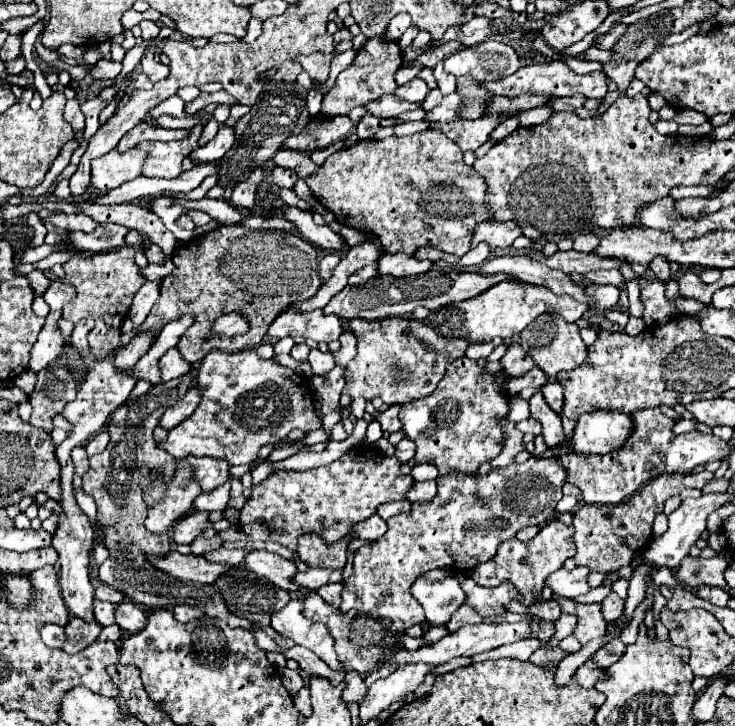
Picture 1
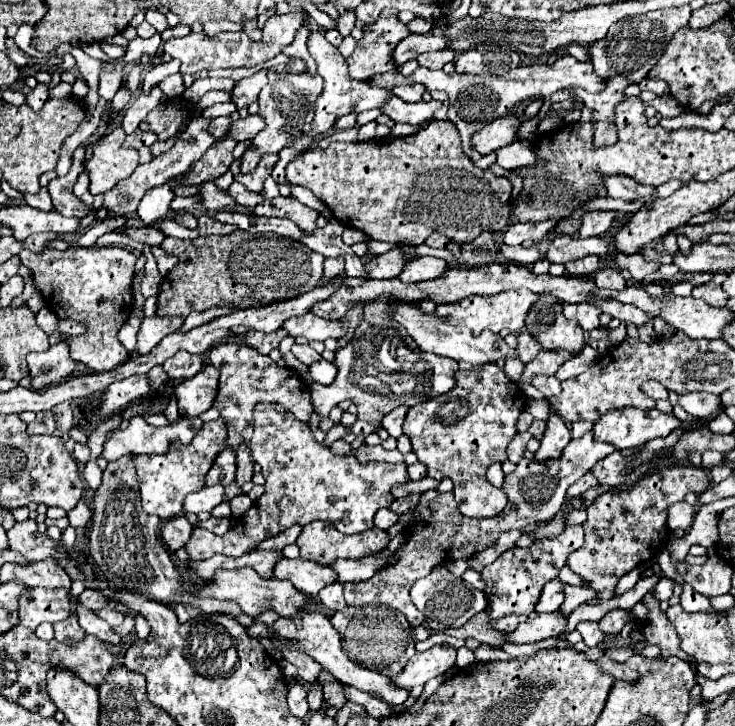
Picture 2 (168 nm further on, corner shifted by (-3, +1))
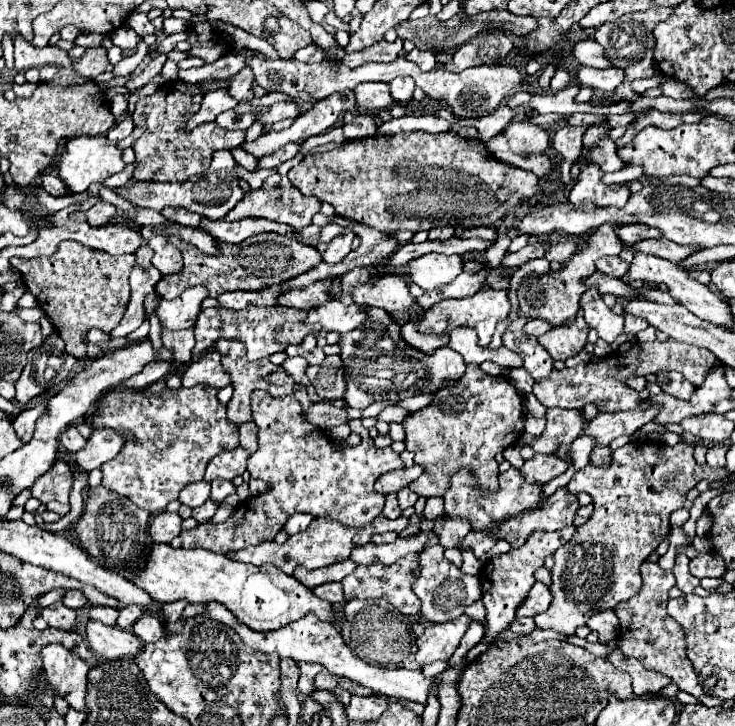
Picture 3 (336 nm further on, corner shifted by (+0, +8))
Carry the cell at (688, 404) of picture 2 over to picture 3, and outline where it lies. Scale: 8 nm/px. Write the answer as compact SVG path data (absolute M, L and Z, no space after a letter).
M662 371L662 373L656 373L656 377L658 377L658 385L664 389L664 393L670 393L678 399L688 401L696 391L696 387L692 383L688 383L682 377L682 373L678 373L678 371Z

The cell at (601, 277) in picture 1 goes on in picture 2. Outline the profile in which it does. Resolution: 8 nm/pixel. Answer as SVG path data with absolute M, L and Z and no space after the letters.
M585 256L579 260L565 262L563 266L573 276L593 276L599 270L599 258L597 256Z

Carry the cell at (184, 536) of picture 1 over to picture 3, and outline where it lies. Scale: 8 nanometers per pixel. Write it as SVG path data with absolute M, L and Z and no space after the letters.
M162 511L156 517L152 517L150 523L150 537L154 543L170 543L180 533L182 519L178 513Z

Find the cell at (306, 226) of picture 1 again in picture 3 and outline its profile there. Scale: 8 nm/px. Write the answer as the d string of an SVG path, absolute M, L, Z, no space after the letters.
M270 175L264 185L258 189L258 191L250 191L248 195L244 195L242 201L236 203L236 207L224 217L226 221L238 221L238 219L244 219L244 217L264 217L264 219L270 219L270 221L278 221L278 223L286 223L294 229L302 229L306 225L310 225L312 221L312 215L320 211L320 201L316 197L306 197L302 195L286 175Z

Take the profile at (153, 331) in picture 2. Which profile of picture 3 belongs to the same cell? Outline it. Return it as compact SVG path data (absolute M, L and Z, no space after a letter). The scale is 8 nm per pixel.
M190 287L172 301L160 299L156 309L160 327L168 331L190 329L196 323L196 317L200 313L200 303L204 301L204 297L208 297L204 287Z

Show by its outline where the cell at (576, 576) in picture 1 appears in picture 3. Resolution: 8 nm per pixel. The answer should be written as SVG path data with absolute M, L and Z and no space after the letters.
M536 583L534 589L530 589L526 601L518 607L518 617L526 615L526 617L534 617L534 613L542 613L550 607L550 601L552 601L552 593L548 589L548 585L544 583Z

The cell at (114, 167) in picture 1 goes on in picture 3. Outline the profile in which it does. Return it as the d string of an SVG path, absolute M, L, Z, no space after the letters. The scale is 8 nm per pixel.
M86 135L86 137L74 137L68 141L66 151L58 161L58 167L60 167L62 181L66 183L70 193L84 193L90 183L106 181L110 175L120 173L126 167L126 163L122 161L122 149L106 135L94 135L94 137Z

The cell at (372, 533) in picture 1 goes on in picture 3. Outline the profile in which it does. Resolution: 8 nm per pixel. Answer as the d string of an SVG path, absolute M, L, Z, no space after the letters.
M386 495L386 505L382 509L382 515L386 515L388 519L396 519L396 517L400 517L400 513L402 513L402 509L398 507L396 495Z

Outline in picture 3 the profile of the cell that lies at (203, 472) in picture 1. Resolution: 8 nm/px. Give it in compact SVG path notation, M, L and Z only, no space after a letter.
M242 447L220 453L206 467L204 481L214 481L214 479L230 479L232 481L236 475L242 475L246 471L246 459L248 459L248 453Z

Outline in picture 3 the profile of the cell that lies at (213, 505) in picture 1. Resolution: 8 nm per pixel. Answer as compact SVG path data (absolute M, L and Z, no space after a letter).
M198 481L194 485L186 485L186 489L182 489L178 499L180 499L180 503L184 503L184 505L194 509L194 507L202 505L208 497L210 497L210 483Z

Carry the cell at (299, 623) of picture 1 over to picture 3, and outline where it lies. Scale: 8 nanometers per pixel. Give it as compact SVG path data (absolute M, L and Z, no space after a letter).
M208 603L206 613L216 619L222 621L224 625L230 625L240 637L246 647L262 651L262 653L278 653L280 659L294 659L294 661L306 661L306 663L320 663L324 665L330 673L340 675L340 677L348 677L350 681L356 681L364 687L370 687L376 695L384 695L388 699L410 699L410 701L418 701L418 703L426 703L430 685L432 685L432 677L424 677L422 671L408 671L408 669L388 669L388 667L378 667L378 665L368 665L364 663L360 657L352 655L350 647L344 645L344 639L340 635L340 631L328 623L328 621L320 621L314 615L306 615L294 623L284 625L282 629L276 629L269 632L258 632L250 629L246 625L240 623L234 613L230 613L230 609L226 609L222 603Z

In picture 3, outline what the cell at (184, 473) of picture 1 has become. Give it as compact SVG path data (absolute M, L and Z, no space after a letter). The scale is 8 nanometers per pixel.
M202 385L194 389L164 389L160 395L148 395L148 393L134 393L130 389L114 389L110 391L100 407L98 413L92 419L92 425L98 427L110 427L116 429L126 437L126 445L122 451L102 465L102 485L116 491L118 495L124 495L132 499L138 507L160 513L166 509L166 505L174 499L178 499L178 493L204 477L204 469L212 457L216 457L222 451L230 451L238 447L238 427L232 425L226 419L226 405L222 405L216 399L216 389L202 389Z

